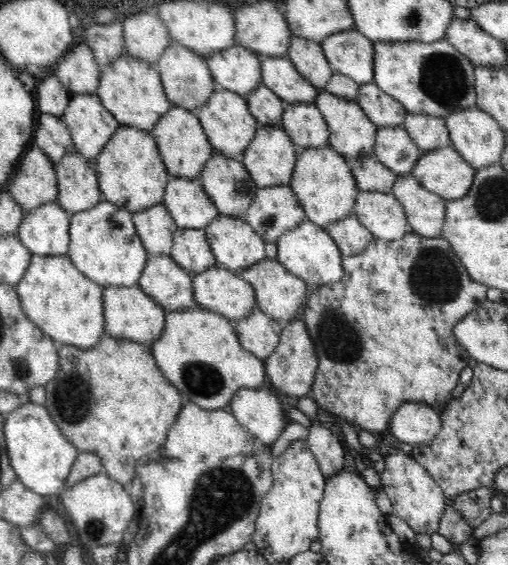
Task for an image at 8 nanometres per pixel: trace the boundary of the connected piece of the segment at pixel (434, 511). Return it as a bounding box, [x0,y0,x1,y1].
[379,448,446,535]

